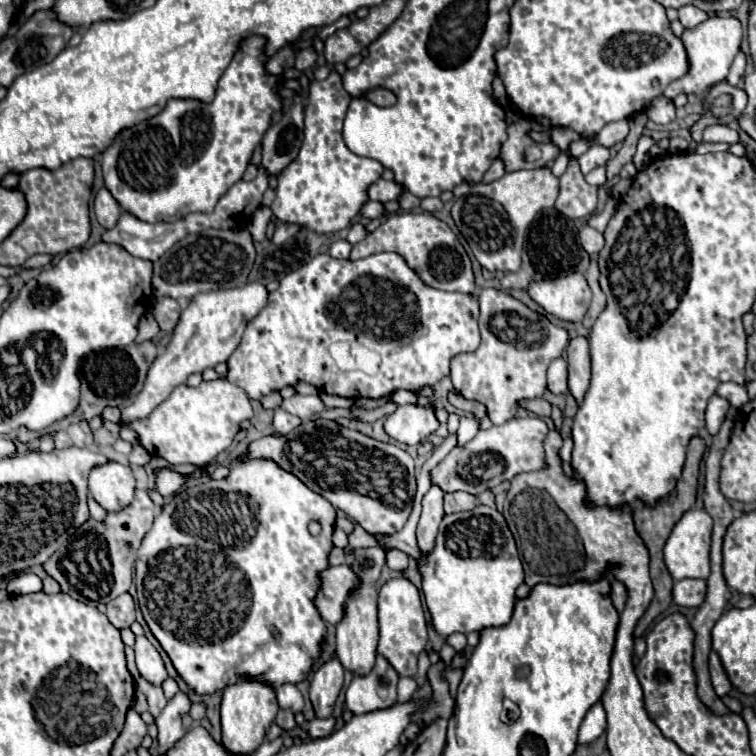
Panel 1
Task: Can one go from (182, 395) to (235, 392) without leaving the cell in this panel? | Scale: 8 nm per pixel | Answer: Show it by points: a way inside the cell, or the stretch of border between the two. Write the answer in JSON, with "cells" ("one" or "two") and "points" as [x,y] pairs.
{"cells":"one","points":[[208,407]]}

